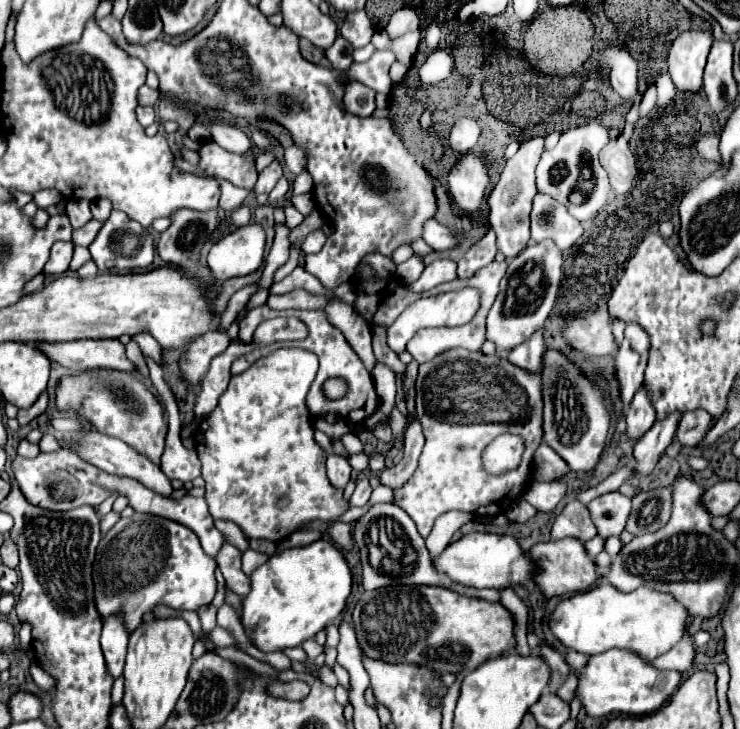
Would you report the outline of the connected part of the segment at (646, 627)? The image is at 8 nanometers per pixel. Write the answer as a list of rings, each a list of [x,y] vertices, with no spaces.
[[[603,582],[587,592],[579,592],[561,600],[549,616],[549,630],[565,646],[581,654],[601,654],[611,648],[637,652],[643,660],[653,660],[671,650],[685,634],[687,610],[669,594],[637,588],[633,592],[619,592]]]

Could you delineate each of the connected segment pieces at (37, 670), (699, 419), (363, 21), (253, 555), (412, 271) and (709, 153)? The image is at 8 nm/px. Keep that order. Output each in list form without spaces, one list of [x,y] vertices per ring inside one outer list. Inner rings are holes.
[[[31,662],[29,671],[33,681],[41,690],[51,690],[51,688],[53,688],[53,678],[51,678],[37,662]]]
[[[705,410],[685,412],[677,428],[677,438],[683,446],[697,446],[705,438],[705,432],[709,432],[709,426],[713,426],[713,418]]]
[[[365,10],[349,12],[345,16],[345,22],[341,26],[341,36],[345,40],[349,40],[355,48],[363,48],[363,46],[367,46],[371,42],[373,26],[371,26],[371,20],[367,18]]]
[[[247,550],[245,554],[243,554],[243,572],[249,576],[255,568],[259,568],[261,564],[265,564],[269,560],[269,556],[267,554],[261,554],[261,552],[255,552],[255,550]]]
[[[413,254],[409,260],[405,260],[405,262],[401,262],[399,266],[397,266],[397,278],[403,282],[403,284],[413,284],[419,276],[421,276],[421,272],[423,272],[423,268],[425,268],[425,264],[423,264],[423,258],[419,256],[419,254]]]
[[[705,136],[705,138],[699,140],[697,150],[699,150],[699,154],[701,154],[705,160],[715,162],[715,164],[719,166],[719,164],[722,164],[722,160],[719,152],[717,152],[717,144],[719,144],[719,136]]]

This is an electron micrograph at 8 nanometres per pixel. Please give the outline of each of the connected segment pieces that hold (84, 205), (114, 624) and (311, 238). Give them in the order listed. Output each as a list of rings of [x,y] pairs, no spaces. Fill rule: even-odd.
[[[71,200],[71,202],[67,202],[65,212],[67,212],[73,228],[79,228],[85,222],[91,220],[91,210],[89,210],[89,202],[87,200]]]
[[[111,614],[103,620],[103,634],[101,634],[101,648],[105,654],[105,662],[111,676],[121,676],[125,664],[129,632],[125,628],[125,620],[121,616]]]
[[[315,230],[315,232],[311,232],[311,234],[303,240],[301,250],[303,250],[305,254],[315,254],[315,252],[319,252],[319,250],[323,248],[325,240],[327,240],[327,236],[323,234],[323,230]]]

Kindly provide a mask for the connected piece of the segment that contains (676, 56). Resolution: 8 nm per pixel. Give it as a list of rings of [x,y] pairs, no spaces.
[[[701,30],[683,32],[669,50],[669,76],[683,94],[697,94],[713,36]]]

